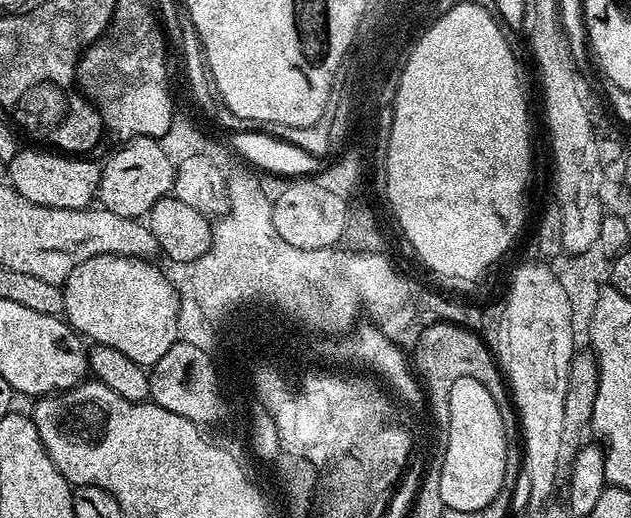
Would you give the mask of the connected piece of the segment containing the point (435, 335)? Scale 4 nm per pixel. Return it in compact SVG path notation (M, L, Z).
M438 320L434 325L422 328L416 334L417 346L411 351L411 361L417 364L417 377L421 381L428 380L430 383L430 393L433 394L433 405L441 405L445 401L445 385L455 379L470 377L479 379L487 391L491 391L491 399L495 399L495 407L499 407L499 415L503 419L503 431L513 429L513 441L505 440L507 443L507 457L509 459L509 481L519 481L523 473L523 438L517 410L511 400L511 394L507 388L507 382L484 340L472 333L469 329L464 329L462 325L450 325L447 321Z

